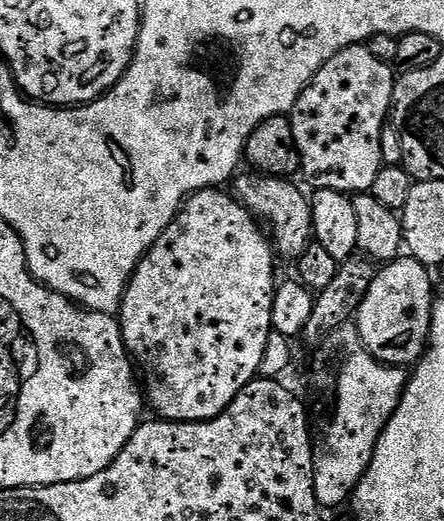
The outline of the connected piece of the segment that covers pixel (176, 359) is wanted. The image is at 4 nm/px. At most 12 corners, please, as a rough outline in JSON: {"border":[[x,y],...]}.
{"border":[[221,187],[138,263],[122,337],[164,420],[256,379],[276,249]]}

